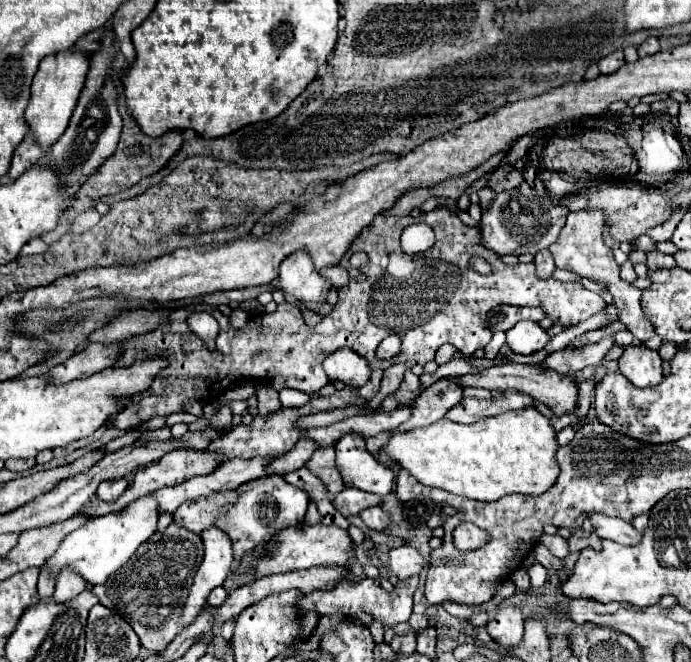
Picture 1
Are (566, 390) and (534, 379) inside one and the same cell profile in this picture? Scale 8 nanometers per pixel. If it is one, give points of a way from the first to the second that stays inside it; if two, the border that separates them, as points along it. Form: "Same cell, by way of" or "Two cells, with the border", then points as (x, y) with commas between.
Same cell, by way of (542, 380)

